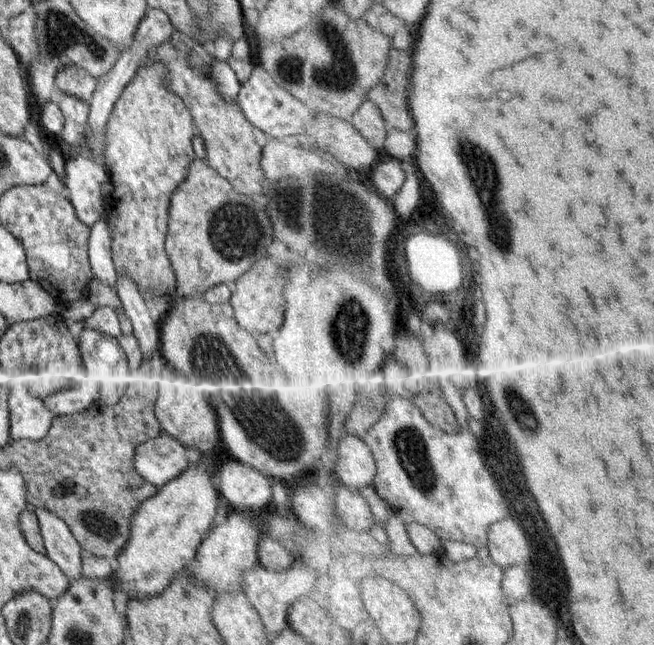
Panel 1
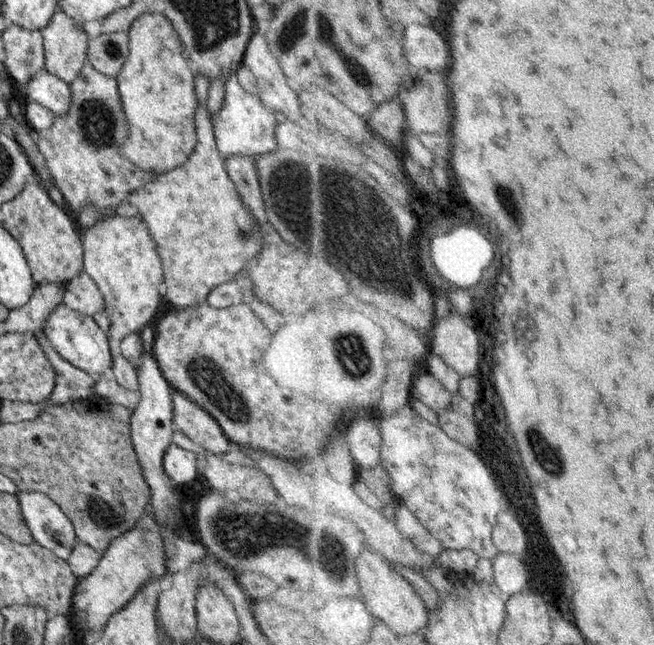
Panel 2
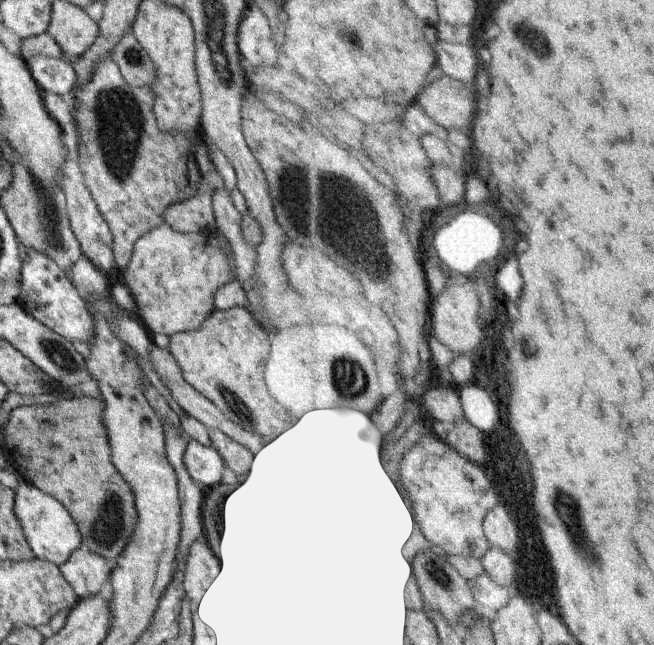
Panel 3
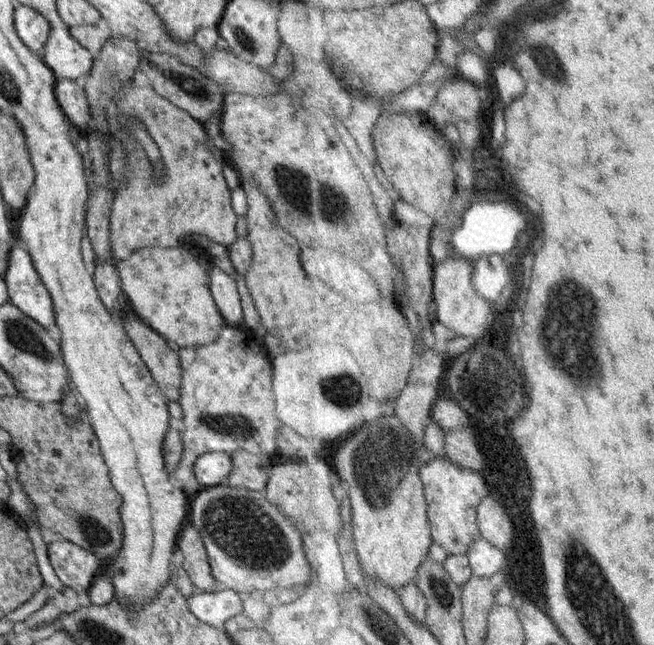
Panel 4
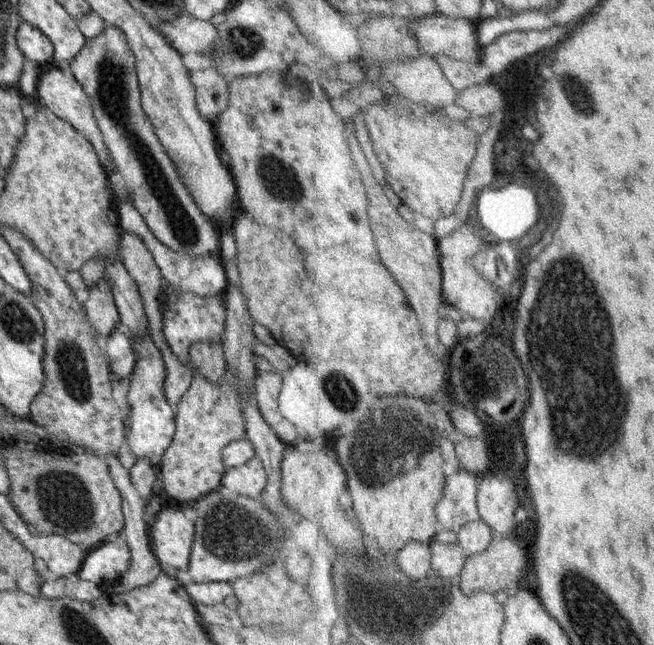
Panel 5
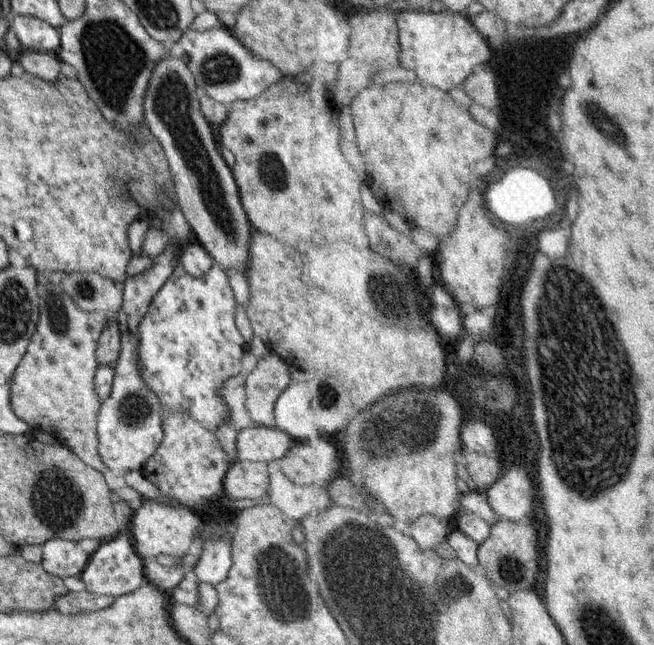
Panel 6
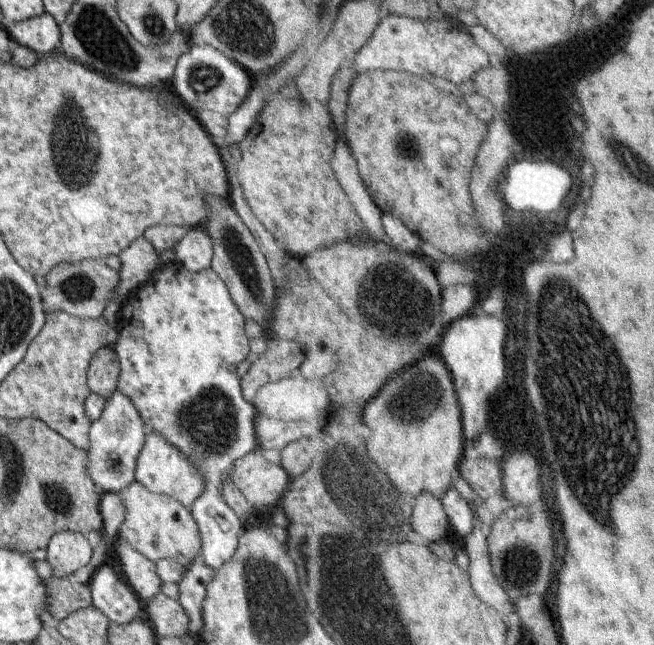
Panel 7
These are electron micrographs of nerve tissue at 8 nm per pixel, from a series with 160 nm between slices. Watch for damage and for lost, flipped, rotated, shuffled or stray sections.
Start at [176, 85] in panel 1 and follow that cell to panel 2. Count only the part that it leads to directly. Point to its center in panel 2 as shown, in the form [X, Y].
[242, 171]

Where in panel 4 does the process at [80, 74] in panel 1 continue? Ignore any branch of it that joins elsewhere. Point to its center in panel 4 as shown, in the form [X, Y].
[72, 7]

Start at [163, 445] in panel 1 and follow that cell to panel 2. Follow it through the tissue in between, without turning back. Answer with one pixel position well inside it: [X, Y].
[181, 466]

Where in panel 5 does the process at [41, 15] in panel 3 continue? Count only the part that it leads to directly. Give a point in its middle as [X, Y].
[35, 46]

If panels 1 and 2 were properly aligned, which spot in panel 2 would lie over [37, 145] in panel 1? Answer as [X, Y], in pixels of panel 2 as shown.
[34, 156]

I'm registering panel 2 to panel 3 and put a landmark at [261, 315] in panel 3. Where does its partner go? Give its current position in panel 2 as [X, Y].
[260, 315]

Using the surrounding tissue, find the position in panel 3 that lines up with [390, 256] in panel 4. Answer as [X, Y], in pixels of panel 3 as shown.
[388, 252]

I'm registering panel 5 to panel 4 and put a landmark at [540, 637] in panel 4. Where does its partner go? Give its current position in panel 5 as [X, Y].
[532, 626]

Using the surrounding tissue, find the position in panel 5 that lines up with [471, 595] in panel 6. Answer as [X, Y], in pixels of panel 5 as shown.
[462, 596]

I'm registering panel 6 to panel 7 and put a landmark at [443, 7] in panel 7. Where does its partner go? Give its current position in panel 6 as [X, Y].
[446, 8]

